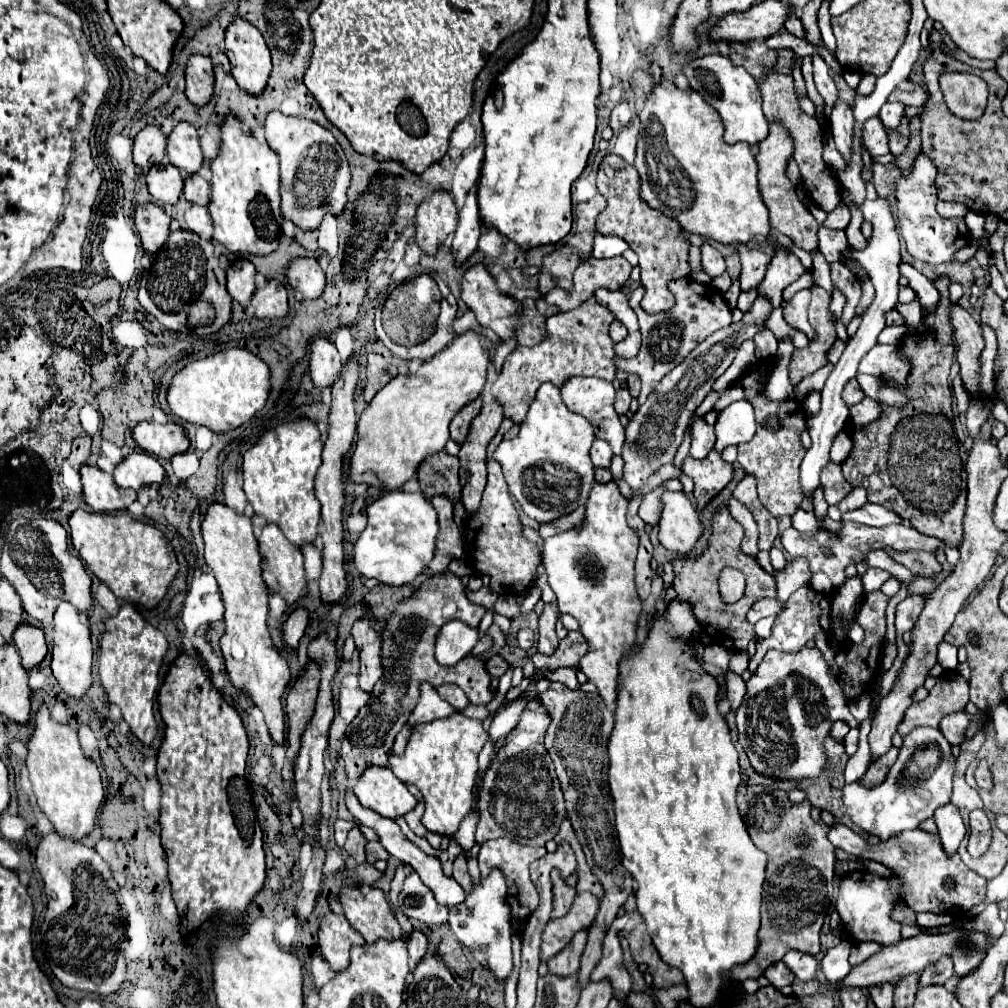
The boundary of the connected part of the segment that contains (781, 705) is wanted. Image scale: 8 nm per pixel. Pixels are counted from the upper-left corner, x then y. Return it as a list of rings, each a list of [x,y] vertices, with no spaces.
[[[802,648],[796,654],[768,650],[756,674],[746,682],[746,696],[736,710],[738,738],[752,768],[762,776],[792,780],[796,784],[816,780],[824,772],[824,738],[836,720],[856,724],[848,714],[842,688],[818,648]]]

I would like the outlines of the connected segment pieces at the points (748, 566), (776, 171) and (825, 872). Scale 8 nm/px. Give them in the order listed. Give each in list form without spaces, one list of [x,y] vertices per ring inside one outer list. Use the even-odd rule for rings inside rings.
[[[724,504],[712,516],[712,536],[708,540],[708,548],[704,550],[704,554],[694,558],[694,560],[690,560],[690,558],[674,558],[672,560],[674,574],[676,574],[672,586],[678,592],[678,598],[680,600],[690,600],[694,604],[694,614],[700,620],[704,632],[710,636],[710,640],[714,644],[720,644],[730,652],[732,650],[734,652],[746,652],[748,642],[752,642],[752,640],[758,642],[754,626],[748,624],[746,614],[756,600],[776,596],[774,576],[764,572],[754,558],[750,558],[742,552],[742,548],[740,548],[742,536],[744,536],[744,528],[740,526],[740,522],[736,522],[732,518],[732,514],[728,512],[728,506]],[[722,566],[732,566],[746,576],[746,592],[736,604],[722,604],[720,602],[716,580],[718,580],[718,574],[720,574]]]
[[[770,122],[770,134],[758,144],[758,154],[756,154],[756,162],[760,168],[760,172],[758,172],[760,192],[762,192],[764,204],[768,206],[768,212],[770,212],[772,230],[788,236],[794,246],[812,252],[814,248],[818,248],[818,228],[820,226],[814,220],[814,216],[808,212],[808,208],[798,200],[794,184],[790,182],[790,178],[786,174],[792,154],[794,154],[794,140],[788,136],[788,128],[784,128],[784,124],[780,124],[780,122]]]
[[[742,772],[742,792],[738,794],[738,810],[740,816],[744,818],[744,824],[748,828],[748,834],[756,848],[768,854],[768,864],[766,864],[766,882],[764,882],[764,900],[762,900],[762,926],[758,932],[758,950],[756,954],[744,962],[732,968],[726,976],[734,982],[744,982],[748,978],[760,978],[768,966],[778,962],[788,950],[800,950],[806,954],[816,956],[820,952],[820,928],[824,924],[824,916],[830,908],[830,894],[834,892],[834,846],[826,838],[828,826],[818,824],[810,818],[810,802],[802,804],[790,804],[788,794],[780,788],[778,782],[764,778],[758,784],[752,784],[744,772]]]

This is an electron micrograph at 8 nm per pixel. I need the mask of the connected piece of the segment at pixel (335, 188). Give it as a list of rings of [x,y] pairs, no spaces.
[[[270,112],[266,122],[266,142],[280,156],[280,194],[282,214],[302,230],[320,226],[324,214],[338,214],[346,208],[346,190],[350,184],[348,160],[330,130],[296,116]]]

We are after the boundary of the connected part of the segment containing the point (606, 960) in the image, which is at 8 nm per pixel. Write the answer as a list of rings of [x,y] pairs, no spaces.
[[[624,914],[624,916],[618,916],[612,922],[612,926],[606,932],[606,938],[604,938],[604,956],[592,972],[592,980],[604,980],[604,978],[610,980],[612,988],[616,990],[616,994],[620,998],[628,996],[630,986],[632,986],[630,974],[624,966],[624,954],[622,954],[622,948],[620,948],[620,940],[618,940],[618,932],[624,930],[628,920],[630,920],[630,914]]]

